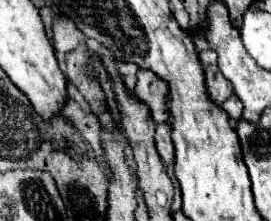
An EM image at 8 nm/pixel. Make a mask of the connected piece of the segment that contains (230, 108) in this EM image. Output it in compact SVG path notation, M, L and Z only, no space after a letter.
M230 96L224 104L222 110L232 118L232 122L238 122L242 118L242 102L238 100L238 96Z

